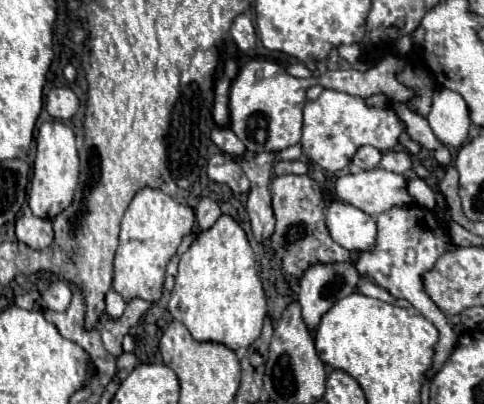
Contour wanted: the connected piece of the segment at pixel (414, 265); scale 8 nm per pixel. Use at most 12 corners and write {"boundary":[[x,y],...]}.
{"boundary":[[422,206],[378,216],[360,276],[408,300],[438,328],[432,376],[458,334],[422,290],[422,274],[454,250]]}

